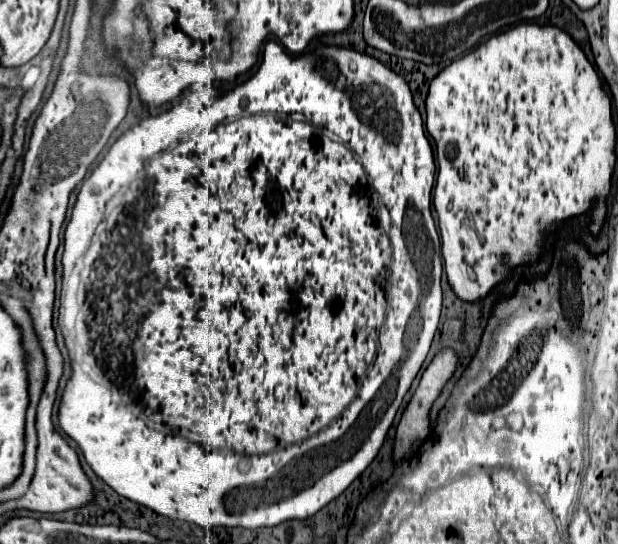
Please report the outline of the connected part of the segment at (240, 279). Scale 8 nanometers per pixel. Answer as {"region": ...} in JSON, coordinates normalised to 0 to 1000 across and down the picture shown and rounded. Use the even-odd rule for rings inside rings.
{"region":[[[437,72],[427,83],[414,134],[395,153],[379,164],[330,156],[317,164],[314,175],[317,182],[307,182],[307,164],[298,167],[278,200],[236,215],[197,244],[159,307],[133,333],[117,399],[104,425],[94,590],[113,649],[117,689],[97,737],[94,781],[126,814],[139,851],[175,895],[256,947],[304,958],[320,969],[447,969],[460,958],[511,947],[589,869],[612,836],[625,796],[686,667],[686,649],[693,653],[696,645],[717,555],[714,439],[699,399],[699,344],[706,325],[702,278],[654,142],[602,101],[570,86],[518,79],[498,86],[485,101],[469,101],[453,79]],[[615,384],[626,386],[631,397],[629,426],[620,421]],[[178,395],[184,403],[168,406]],[[201,557],[207,557],[207,586],[201,586]],[[311,814],[337,825],[304,825]]]}

